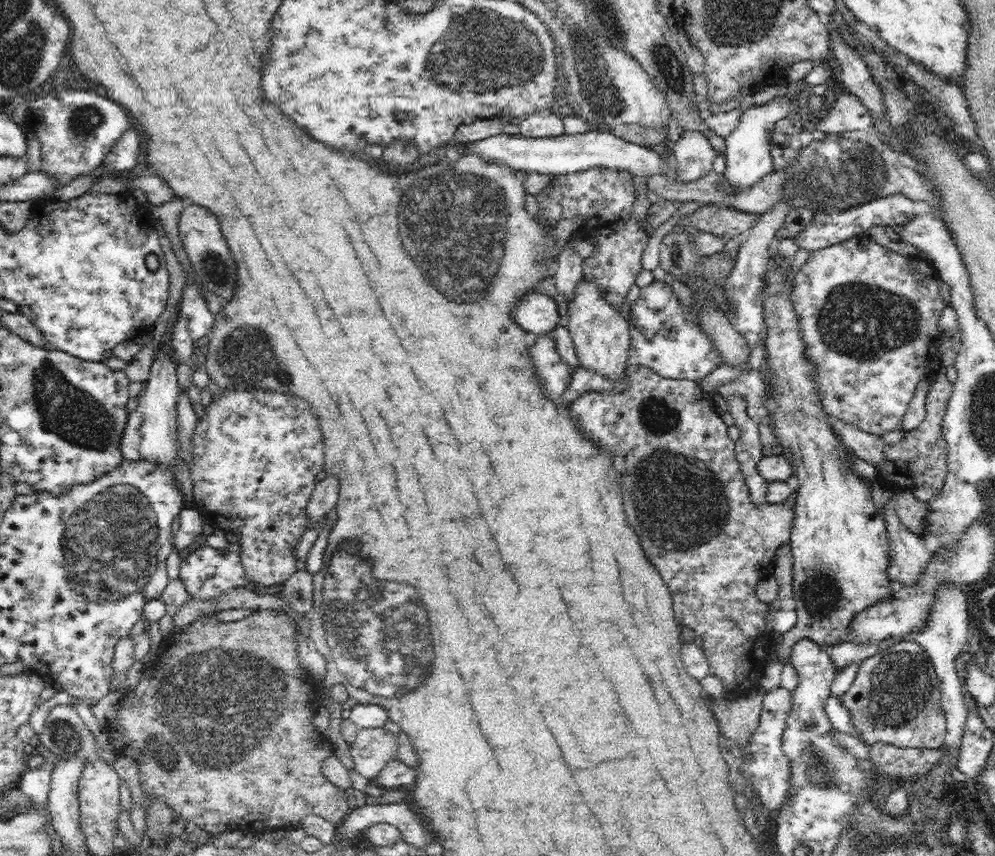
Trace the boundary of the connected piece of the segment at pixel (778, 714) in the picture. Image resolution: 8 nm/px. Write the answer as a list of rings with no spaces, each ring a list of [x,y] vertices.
[[[776,689],[765,695],[763,709],[761,710],[760,724],[755,732],[755,737],[748,745],[751,756],[749,763],[743,762],[744,775],[753,776],[755,790],[760,795],[764,806],[771,811],[780,810],[787,795],[790,793],[791,778],[793,773],[793,760],[783,749],[783,736],[788,726],[788,719],[793,711],[793,694],[786,689]]]

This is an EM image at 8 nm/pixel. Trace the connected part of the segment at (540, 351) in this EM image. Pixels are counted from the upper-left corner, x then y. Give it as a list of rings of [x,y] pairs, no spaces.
[[[552,331],[548,335],[539,335],[538,342],[534,346],[532,357],[536,361],[538,375],[542,377],[544,385],[548,385],[548,392],[552,398],[561,400],[564,391],[570,386],[574,368],[562,359],[558,351],[558,334]]]

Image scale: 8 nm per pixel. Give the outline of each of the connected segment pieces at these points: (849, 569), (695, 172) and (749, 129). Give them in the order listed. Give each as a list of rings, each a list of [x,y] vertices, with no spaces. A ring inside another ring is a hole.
[[[787,263],[784,269],[771,271],[767,280],[770,282],[766,290],[765,302],[765,326],[766,326],[766,352],[767,360],[773,362],[778,369],[774,376],[775,401],[769,403],[769,408],[776,411],[776,432],[786,454],[793,453],[792,459],[796,467],[796,478],[799,480],[797,493],[797,507],[795,523],[791,534],[791,553],[793,556],[793,597],[796,601],[797,623],[789,632],[782,634],[772,650],[775,660],[783,663],[791,658],[791,648],[798,638],[808,637],[818,644],[826,647],[838,646],[842,642],[852,642],[854,636],[853,622],[855,618],[865,610],[873,606],[887,603],[894,598],[890,593],[891,581],[888,578],[888,566],[890,566],[890,542],[887,535],[884,518],[876,510],[872,502],[871,488],[850,469],[850,462],[846,461],[847,451],[843,444],[836,438],[830,429],[828,415],[820,405],[816,397],[816,389],[813,384],[813,372],[811,366],[803,358],[803,343],[801,342],[798,321],[792,311],[792,305],[788,297],[784,297],[783,284],[787,277]]]
[[[698,132],[686,134],[673,145],[675,155],[672,179],[682,185],[696,182],[712,171],[717,155],[708,139]]]
[[[784,97],[776,98],[766,105],[752,105],[745,109],[738,128],[725,138],[726,168],[722,174],[720,193],[724,193],[726,199],[735,199],[738,193],[752,188],[759,180],[772,173],[772,158],[769,154],[771,143],[768,143],[766,132],[787,115],[790,115],[790,105]]]

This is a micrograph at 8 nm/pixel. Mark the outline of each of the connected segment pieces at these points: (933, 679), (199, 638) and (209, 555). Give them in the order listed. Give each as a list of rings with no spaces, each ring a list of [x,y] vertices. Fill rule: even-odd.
[[[899,642],[864,659],[856,670],[856,676],[848,690],[838,697],[842,707],[848,711],[852,728],[859,731],[859,740],[866,746],[889,744],[917,749],[940,748],[945,742],[947,718],[941,707],[941,690],[934,664],[926,651],[914,642]]]
[[[255,609],[254,612],[239,620],[225,622],[216,619],[216,612],[208,611],[202,614],[188,626],[174,629],[168,636],[163,637],[152,660],[143,665],[142,678],[136,686],[121,693],[120,704],[116,716],[112,720],[102,720],[101,729],[106,733],[108,744],[116,757],[130,759],[136,762],[139,770],[140,786],[148,798],[160,801],[170,807],[183,820],[194,822],[210,836],[220,836],[225,831],[242,831],[244,834],[253,833],[264,836],[280,828],[298,828],[301,819],[306,814],[317,814],[330,823],[340,824],[348,814],[348,803],[344,791],[332,784],[324,776],[323,762],[333,755],[334,747],[331,741],[321,731],[316,730],[312,718],[320,702],[320,693],[314,686],[313,678],[300,666],[294,646],[295,626],[290,623],[288,613],[284,610]],[[194,670],[198,678],[198,694],[194,694]]]
[[[202,545],[185,559],[181,560],[181,571],[179,574],[188,592],[194,598],[212,598],[220,592],[226,592],[236,587],[242,587],[248,578],[245,576],[245,568],[241,561],[241,552],[227,551],[227,549],[214,549],[209,545]]]

